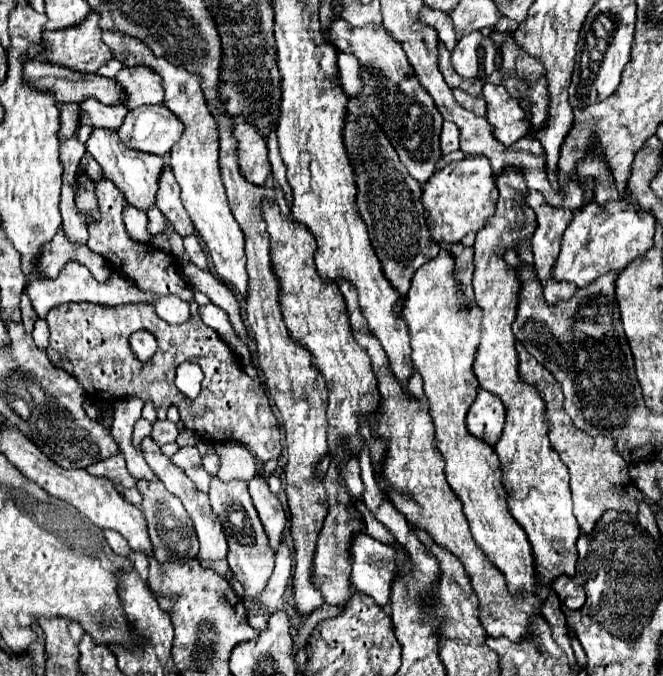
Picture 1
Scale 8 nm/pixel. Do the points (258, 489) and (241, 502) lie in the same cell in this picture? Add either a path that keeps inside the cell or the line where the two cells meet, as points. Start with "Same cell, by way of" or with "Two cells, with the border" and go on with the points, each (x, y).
Two cells, with the border (248, 481), (248, 489), (253, 506), (261, 519), (269, 546), (273, 549), (274, 553)

